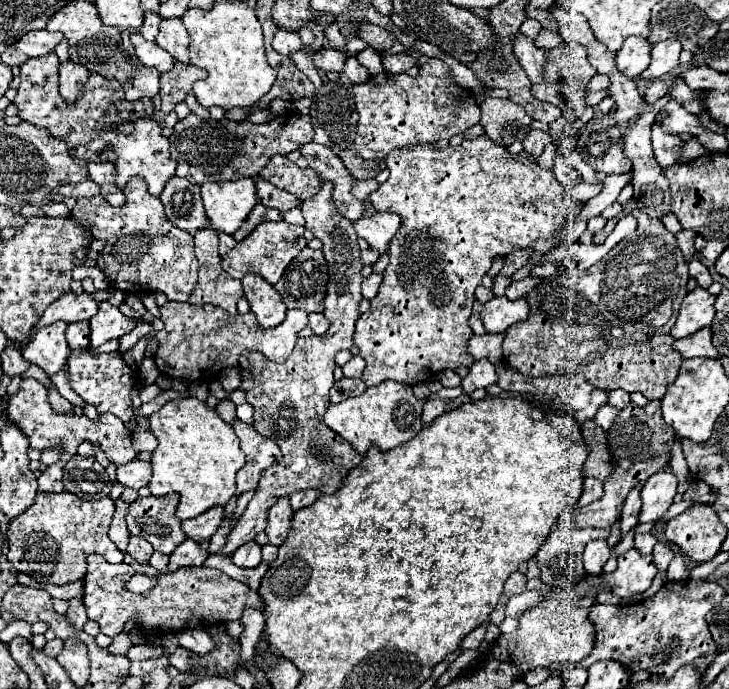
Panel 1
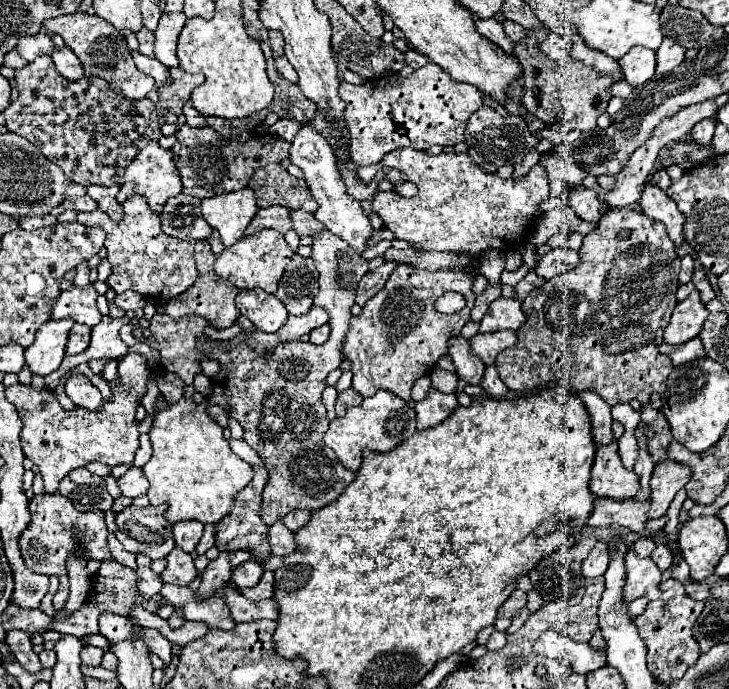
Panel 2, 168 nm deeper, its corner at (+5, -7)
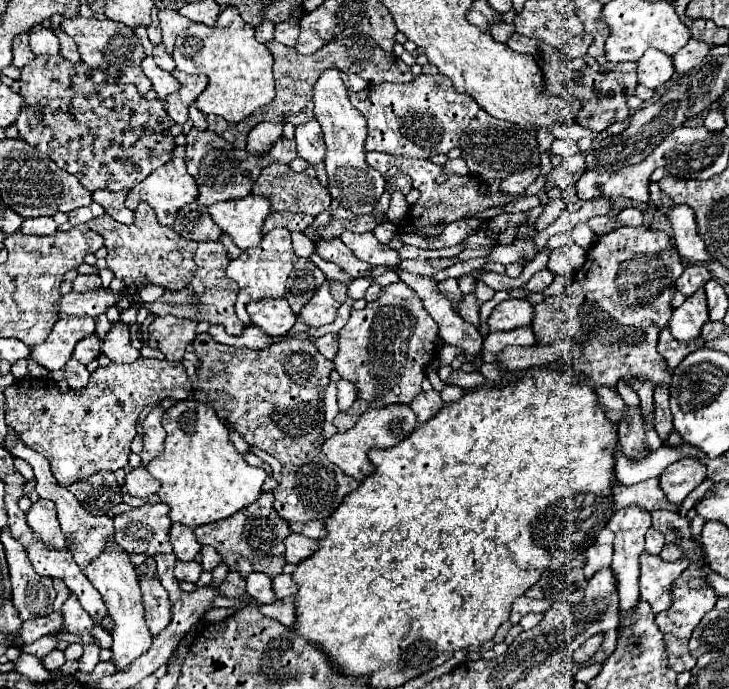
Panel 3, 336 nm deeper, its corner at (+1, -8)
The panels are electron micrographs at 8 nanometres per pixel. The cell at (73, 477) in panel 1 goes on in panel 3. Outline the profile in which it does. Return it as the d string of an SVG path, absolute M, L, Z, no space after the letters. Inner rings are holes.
M98 472L92 478L74 482L68 490L94 516L102 516L110 508L122 504L122 490L112 472Z

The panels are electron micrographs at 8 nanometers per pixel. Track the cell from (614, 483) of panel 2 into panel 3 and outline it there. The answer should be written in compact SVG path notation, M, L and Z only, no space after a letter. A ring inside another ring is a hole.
M650 478L646 482L634 484L634 486L620 486L614 484L612 488L612 498L616 502L618 508L628 508L632 504L638 504L642 508L646 508L648 512L652 510L670 510L670 512L680 512L682 506L674 506L672 502L668 502L666 494L660 488L658 478Z

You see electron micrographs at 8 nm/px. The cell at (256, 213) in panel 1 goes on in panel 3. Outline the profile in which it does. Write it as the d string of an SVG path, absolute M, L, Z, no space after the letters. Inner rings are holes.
M272 212L272 214L266 218L266 222L264 222L264 226L262 226L262 232L268 234L270 230L274 230L274 228L278 228L278 226L288 228L290 232L294 232L294 230L300 230L300 232L302 232L302 230L306 230L312 222L314 222L314 216L290 214L290 212Z

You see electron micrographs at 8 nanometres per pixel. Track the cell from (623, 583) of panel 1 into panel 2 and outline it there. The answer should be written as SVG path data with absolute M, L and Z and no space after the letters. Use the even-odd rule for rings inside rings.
M630 549L624 555L624 565L626 565L626 583L622 593L624 603L632 603L638 597L646 597L650 601L660 597L658 583L662 579L662 573L650 557L642 559Z

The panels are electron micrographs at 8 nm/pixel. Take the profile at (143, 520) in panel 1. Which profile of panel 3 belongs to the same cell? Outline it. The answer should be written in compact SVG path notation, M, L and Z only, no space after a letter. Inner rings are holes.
M144 504L114 516L114 540L128 554L170 554L172 546L168 540L168 530L172 522L168 518L168 510L170 506L166 504Z

